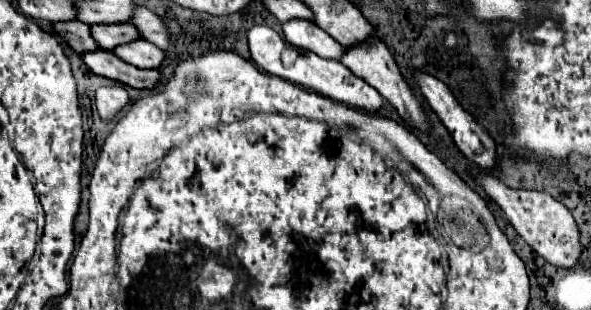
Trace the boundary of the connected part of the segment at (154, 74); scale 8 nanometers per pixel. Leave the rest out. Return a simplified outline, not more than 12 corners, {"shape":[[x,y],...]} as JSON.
{"shape":[[85,52],[91,72],[133,88],[153,88],[159,70],[141,70],[113,52]]}

